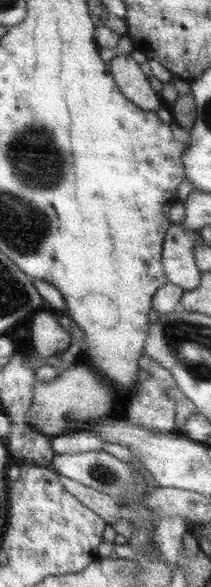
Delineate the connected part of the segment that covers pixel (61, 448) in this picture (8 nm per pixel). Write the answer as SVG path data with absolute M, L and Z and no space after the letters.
M75 431L54 435L51 439L53 450L58 455L76 455L84 451L100 451L107 446L107 441L90 431Z

